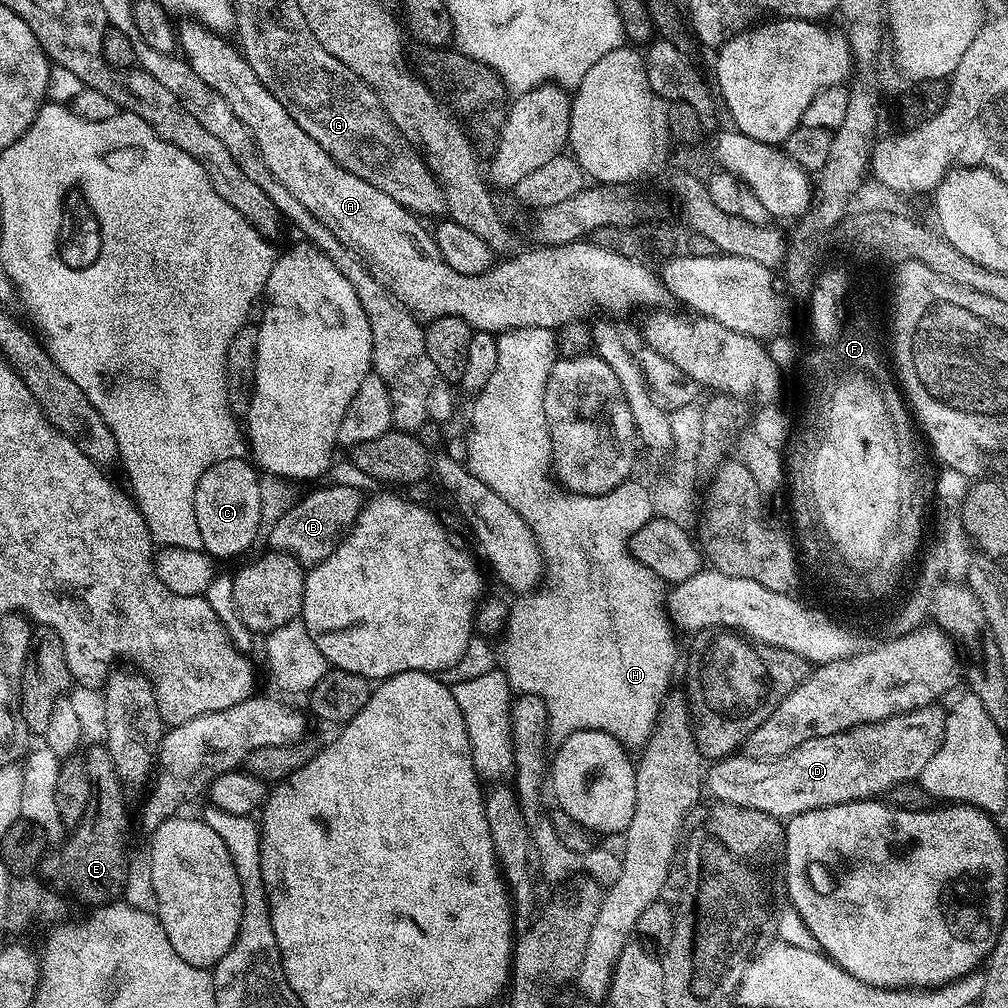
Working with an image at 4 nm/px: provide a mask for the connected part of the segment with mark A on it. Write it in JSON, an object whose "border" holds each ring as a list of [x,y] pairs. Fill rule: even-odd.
{"border":[[[184,18],[181,21],[178,24],[178,48],[183,59],[191,64],[194,74],[198,74],[198,78],[202,78],[202,82],[206,82],[210,90],[217,92],[230,106],[230,110],[248,127],[270,174],[274,174],[274,178],[278,178],[278,182],[282,182],[282,186],[286,186],[286,190],[290,190],[290,194],[294,194],[294,198],[298,198],[298,202],[302,202],[302,206],[306,206],[306,210],[310,210],[314,218],[323,222],[326,230],[330,230],[330,234],[334,234],[338,242],[352,249],[374,274],[374,278],[378,278],[378,282],[382,282],[390,290],[392,297],[417,317],[430,321],[443,316],[457,316],[475,331],[493,334],[519,328],[555,330],[566,322],[577,319],[576,288],[582,295],[589,296],[594,303],[601,304],[604,308],[632,308],[636,302],[644,304],[651,296],[661,295],[661,285],[653,272],[651,274],[644,265],[647,263],[630,256],[614,254],[610,250],[602,250],[591,242],[558,244],[536,252],[524,252],[513,260],[504,260],[501,264],[499,261],[477,276],[458,274],[458,270],[454,270],[454,266],[450,266],[440,256],[436,237],[429,229],[427,232],[420,225],[423,224],[421,217],[394,202],[390,194],[382,194],[378,186],[370,186],[370,182],[358,178],[358,174],[350,174],[350,170],[338,166],[338,162],[334,162],[334,158],[326,154],[326,150],[322,150],[322,146],[318,146],[318,142],[314,142],[314,138],[310,138],[310,134],[306,134],[306,130],[302,130],[302,126],[294,122],[294,118],[290,118],[286,106],[282,106],[282,102],[278,102],[278,98],[274,98],[274,94],[266,90],[266,86],[262,86],[258,74],[250,70],[250,62],[244,60],[244,53],[231,39],[228,41],[221,33],[213,32],[195,18]]]}

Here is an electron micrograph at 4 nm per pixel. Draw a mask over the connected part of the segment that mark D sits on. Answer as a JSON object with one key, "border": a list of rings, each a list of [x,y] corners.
{"border":[[[940,706],[920,708],[915,712],[891,716],[890,719],[877,724],[862,724],[848,732],[802,742],[802,746],[790,750],[784,756],[767,756],[765,760],[747,754],[726,756],[723,760],[707,765],[706,792],[720,804],[758,810],[777,818],[791,818],[810,810],[822,810],[830,806],[849,804],[855,800],[880,798],[883,797],[883,792],[891,793],[899,784],[915,781],[926,762],[934,758],[944,737],[945,715],[945,709],[940,709]]]}

